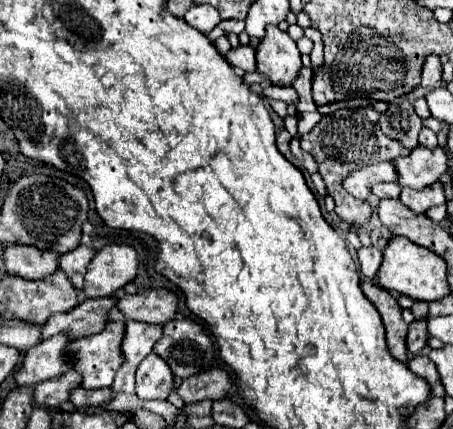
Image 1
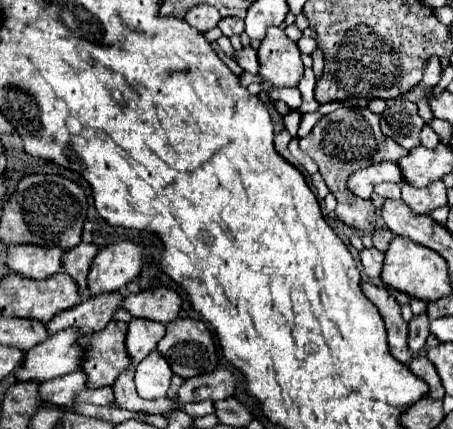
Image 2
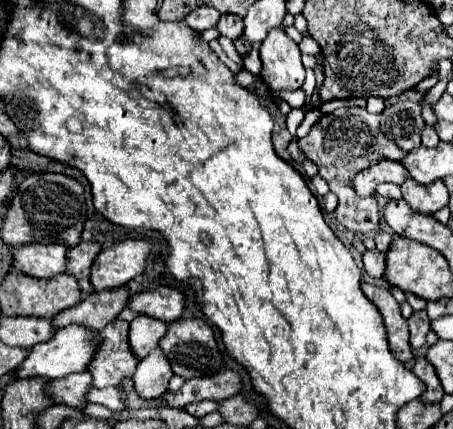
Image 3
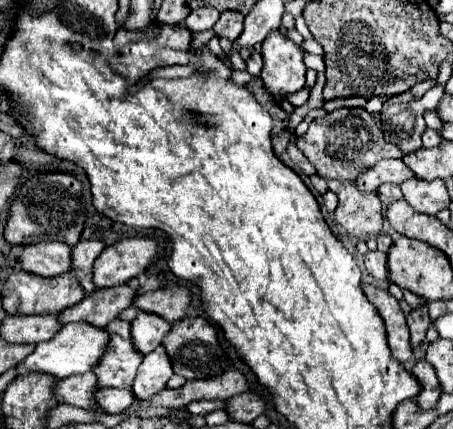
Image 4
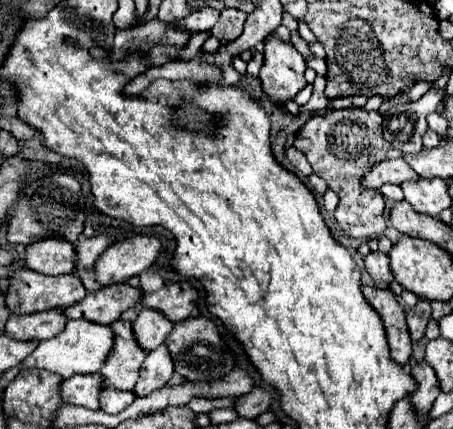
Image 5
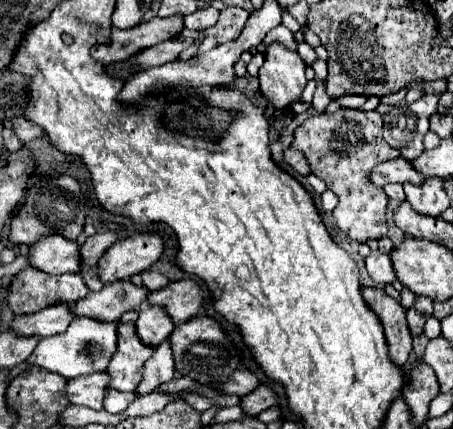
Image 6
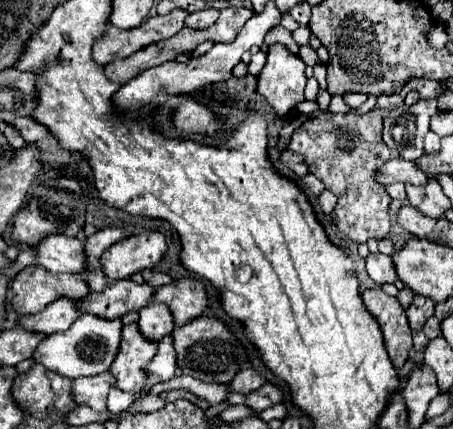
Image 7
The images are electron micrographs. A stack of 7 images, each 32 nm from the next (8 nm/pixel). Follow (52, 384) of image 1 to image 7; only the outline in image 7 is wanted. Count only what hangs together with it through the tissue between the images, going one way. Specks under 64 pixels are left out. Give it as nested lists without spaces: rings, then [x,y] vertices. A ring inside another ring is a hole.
[[[110,372],[76,378],[72,382],[72,398],[76,404],[84,404],[90,406],[92,410],[106,412],[106,396],[110,388],[114,388],[114,376]]]

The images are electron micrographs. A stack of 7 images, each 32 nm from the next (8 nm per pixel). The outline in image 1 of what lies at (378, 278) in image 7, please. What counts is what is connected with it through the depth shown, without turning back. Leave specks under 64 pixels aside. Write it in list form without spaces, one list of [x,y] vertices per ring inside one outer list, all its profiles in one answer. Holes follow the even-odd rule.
[[[362,246],[358,248],[358,262],[360,262],[360,274],[366,278],[376,278],[376,272],[382,264],[382,252],[374,246]]]

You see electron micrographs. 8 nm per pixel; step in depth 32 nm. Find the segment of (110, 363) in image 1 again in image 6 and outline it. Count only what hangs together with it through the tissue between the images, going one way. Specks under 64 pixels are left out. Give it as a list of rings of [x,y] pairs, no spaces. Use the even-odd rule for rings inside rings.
[[[118,322],[118,344],[112,354],[112,362],[106,368],[110,376],[110,388],[122,392],[136,392],[140,384],[140,372],[154,348],[148,348],[140,342],[134,324]]]

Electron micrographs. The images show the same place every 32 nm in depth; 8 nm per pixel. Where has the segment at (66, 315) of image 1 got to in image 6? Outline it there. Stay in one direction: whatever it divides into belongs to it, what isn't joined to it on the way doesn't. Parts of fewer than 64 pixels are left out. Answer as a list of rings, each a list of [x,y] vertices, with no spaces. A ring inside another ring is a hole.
[[[112,282],[100,292],[88,292],[86,298],[72,306],[74,316],[88,316],[104,322],[118,322],[128,310],[136,310],[146,302],[148,290],[132,282]]]

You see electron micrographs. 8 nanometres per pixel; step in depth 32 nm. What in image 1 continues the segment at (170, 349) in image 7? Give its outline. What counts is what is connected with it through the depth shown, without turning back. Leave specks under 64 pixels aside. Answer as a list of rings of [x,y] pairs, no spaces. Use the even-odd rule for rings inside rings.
[[[150,354],[140,362],[136,370],[136,394],[140,400],[166,400],[174,390],[174,374],[168,364]]]

